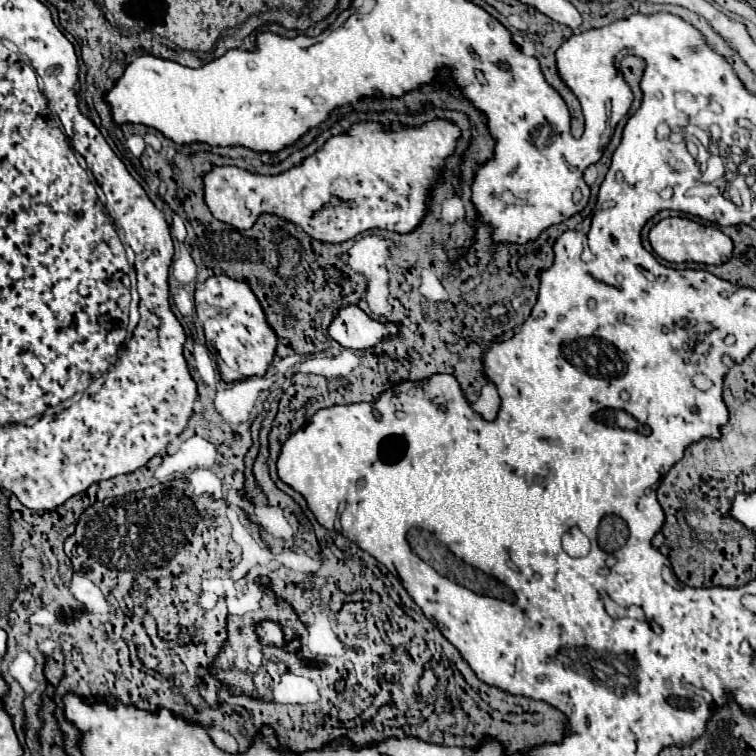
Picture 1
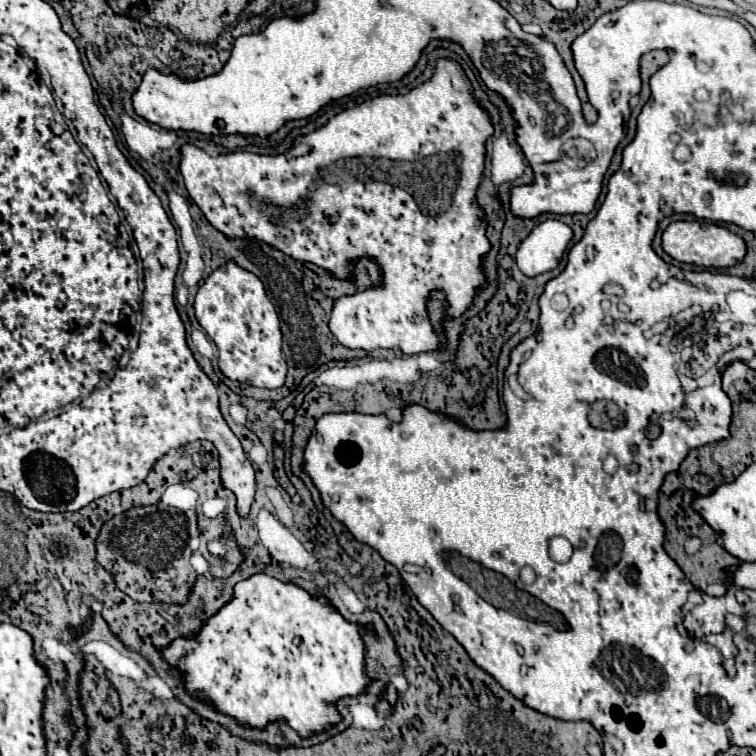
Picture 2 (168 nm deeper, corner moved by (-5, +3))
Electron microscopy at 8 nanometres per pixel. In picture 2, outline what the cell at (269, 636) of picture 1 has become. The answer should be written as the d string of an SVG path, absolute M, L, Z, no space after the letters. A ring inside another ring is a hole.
M264 573L250 575L234 585L232 599L206 619L192 637L176 637L162 649L162 657L176 671L186 693L234 717L244 727L264 729L274 721L286 721L302 739L326 733L340 723L336 701L368 691L370 679L364 671L366 645L362 627L346 621L326 597L312 597L294 583L284 583Z

